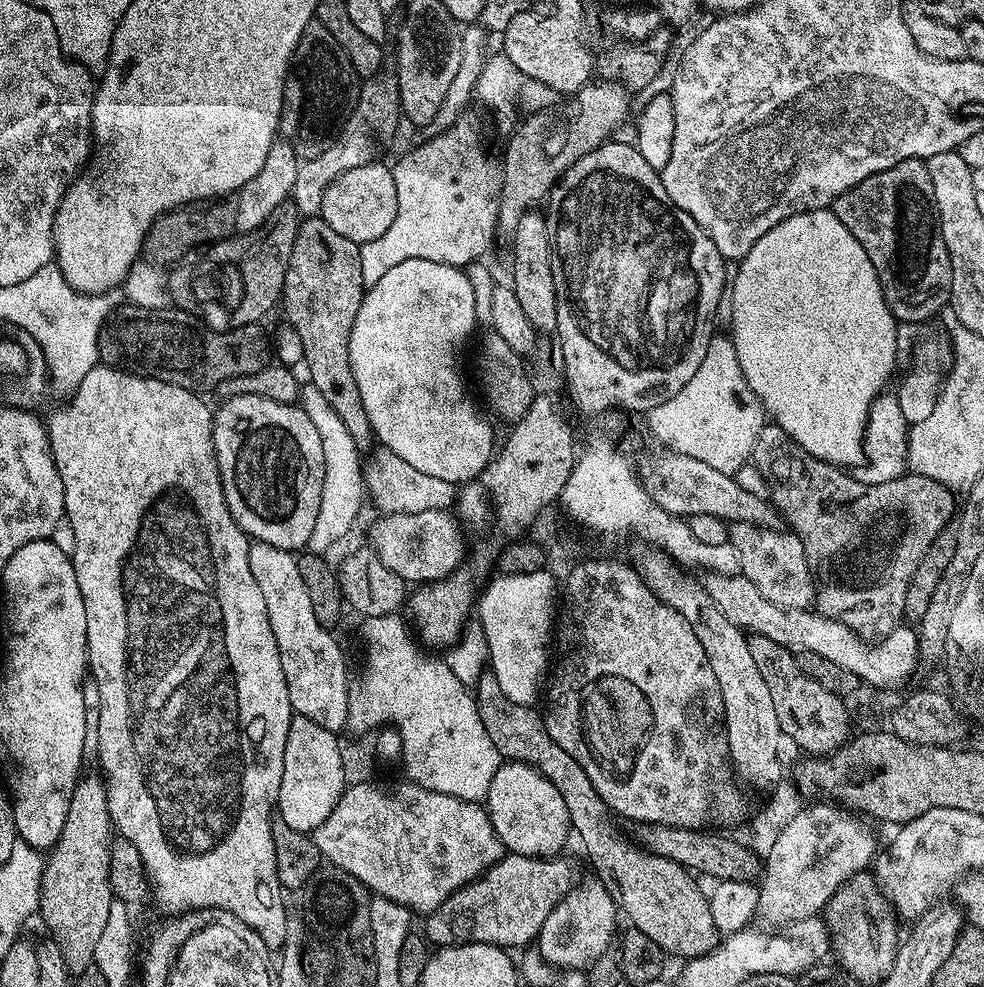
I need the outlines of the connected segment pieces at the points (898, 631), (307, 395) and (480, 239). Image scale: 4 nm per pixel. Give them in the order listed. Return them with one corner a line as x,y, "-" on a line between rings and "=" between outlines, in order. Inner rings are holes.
709,573
706,578
706,582
704,581
706,593
722,610
727,620
734,622
737,628
770,638
771,641
791,652
818,654
819,657
833,662
840,669
854,673
866,684
872,681
872,672
876,672
876,668
888,668
888,660
892,660
892,656
896,656
900,648
908,650
908,646
917,641
913,631
910,632
904,630
902,626
897,626
895,630
881,637
877,642
869,642
854,634
848,626
844,626
837,620
828,619
820,613
805,609
790,611
774,606
768,599
763,598
758,588
742,574
728,576
=
305,387
301,391
298,404
310,418
310,422
314,422
314,430
318,430
318,438
322,438
324,459
324,481
322,502
318,506
318,522
314,522
314,531
310,534
306,548
312,554
328,554
339,540
347,538
348,531
355,526
356,519
360,516
360,507
366,504
362,450
352,441
346,426
342,426
338,414
334,414
330,402
322,398
317,388
=
460,118
440,136
425,139
413,152
408,152
391,169
394,187
397,190
398,210
390,228
380,238
360,245
362,258
362,282
365,289
374,287
398,262
410,258
422,258
430,262
442,262
463,269
464,264
472,264
488,248
492,240
492,228
497,227
498,212
494,207
494,197
499,195
502,185
498,168
483,152
480,128
472,120

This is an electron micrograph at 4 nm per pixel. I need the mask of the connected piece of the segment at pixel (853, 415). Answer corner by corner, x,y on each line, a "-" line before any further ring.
815,208
812,212
799,212
790,218
786,218
782,222
778,222
778,226
774,226
774,230
766,230
766,234
762,234
762,238
758,238
758,242
754,242
754,246
750,246
748,253
738,261
735,265
736,277
730,280
730,296
732,292
732,329
730,335
732,337
732,345
738,354
738,362
742,366
742,374
746,374
746,382
750,386
750,390
760,399
760,407
770,417
771,423
777,424
780,429
792,439
793,445
800,451
808,453
809,456
825,460
833,466
848,466
844,464
852,464
856,466
864,460
864,434
868,427
868,411
872,406
872,401
885,391
888,375
892,372
892,367
896,364
896,328
898,322
890,314
890,310
886,306
886,298
882,294
882,286
878,282
878,274
874,274
874,266
870,266
870,258
866,258
866,250
862,250
862,246
858,246
858,238
854,238
854,234
850,234
850,230
846,230
846,226
842,226
842,222
838,222
838,218
828,208

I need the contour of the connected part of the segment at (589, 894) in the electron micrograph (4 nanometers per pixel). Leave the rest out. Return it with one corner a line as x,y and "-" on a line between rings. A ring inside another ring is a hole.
584,884
573,887
562,902
550,910
539,936
543,939
545,956
557,960
560,968
575,968
586,959
597,959
609,951
609,944
616,929
618,904
613,893
608,893
600,884

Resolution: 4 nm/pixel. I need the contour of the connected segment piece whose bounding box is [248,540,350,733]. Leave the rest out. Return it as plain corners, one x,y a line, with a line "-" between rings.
261,540
249,543
248,557
250,574
254,574
254,582
258,582
262,598
266,598
266,614
280,651
293,713
318,722
318,726
324,726
330,732
339,733
340,727
350,720
348,664
344,661
339,642
332,637
333,633
323,628
318,618
314,618
306,585
302,583
302,574
298,574
297,557

